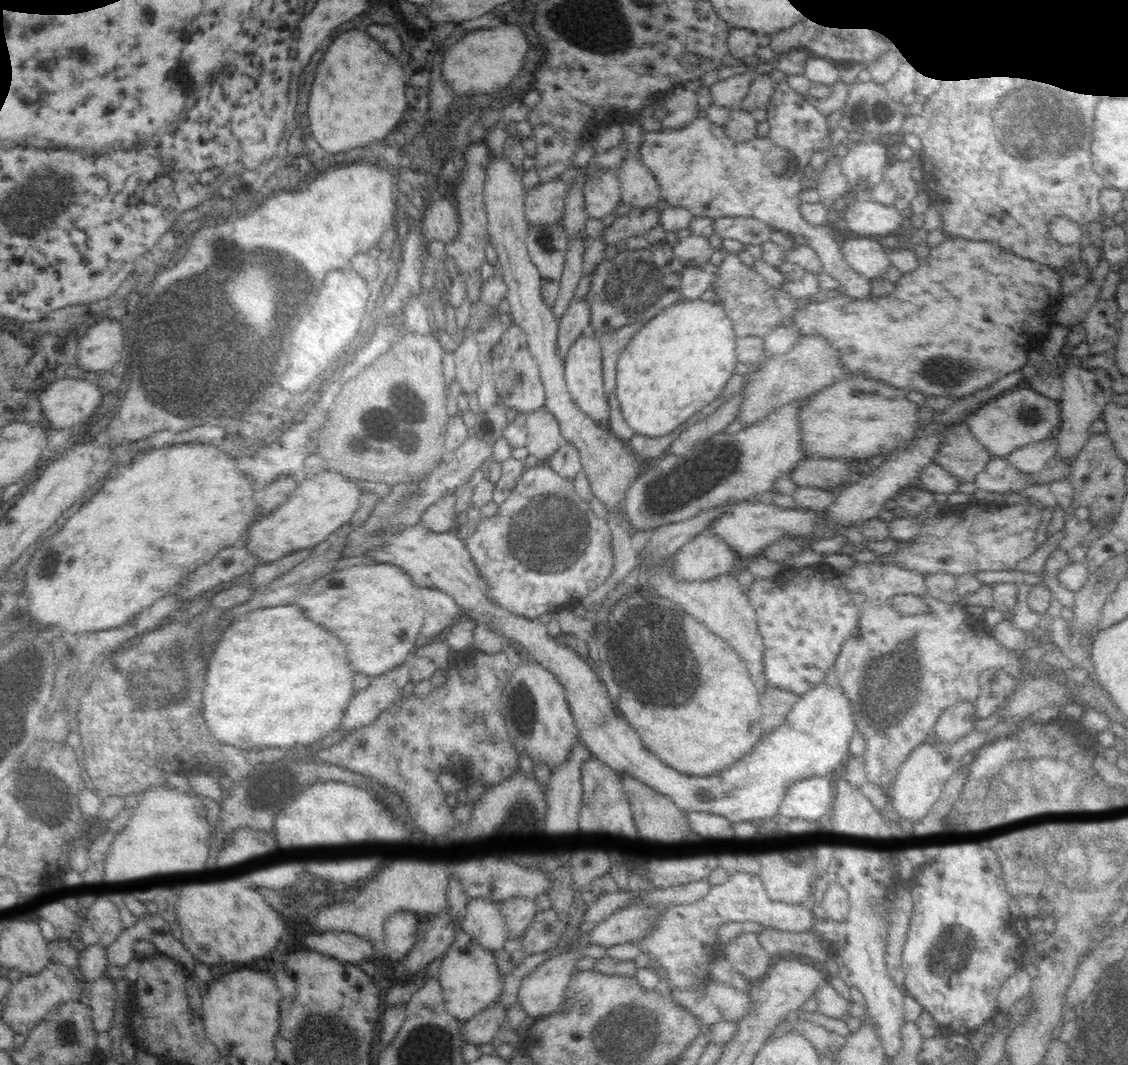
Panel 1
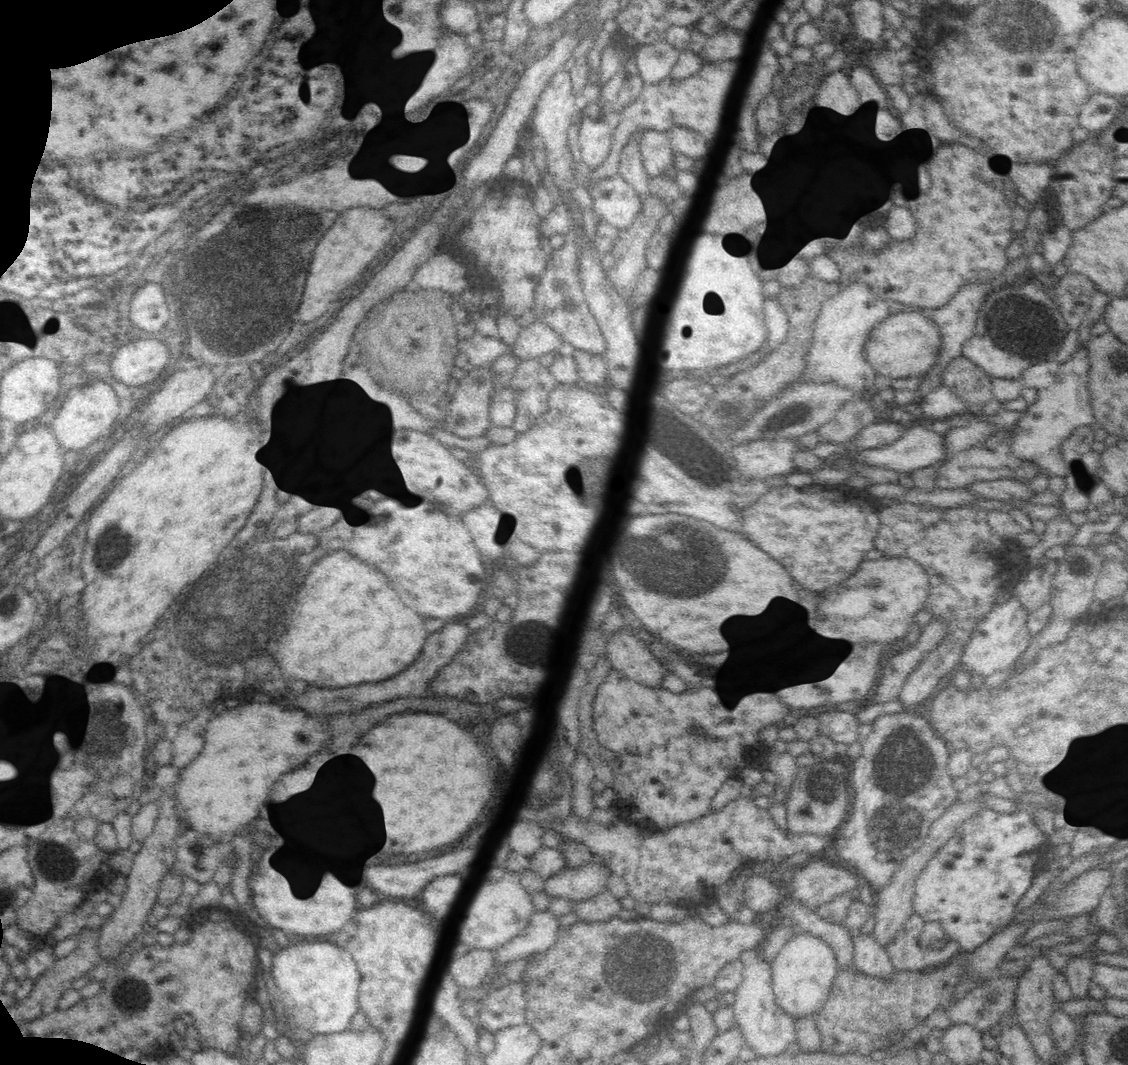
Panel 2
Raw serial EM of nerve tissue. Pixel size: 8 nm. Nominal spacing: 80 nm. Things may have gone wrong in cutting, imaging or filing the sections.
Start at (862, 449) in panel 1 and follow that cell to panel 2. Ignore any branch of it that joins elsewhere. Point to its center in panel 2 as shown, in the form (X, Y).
(904, 349)

